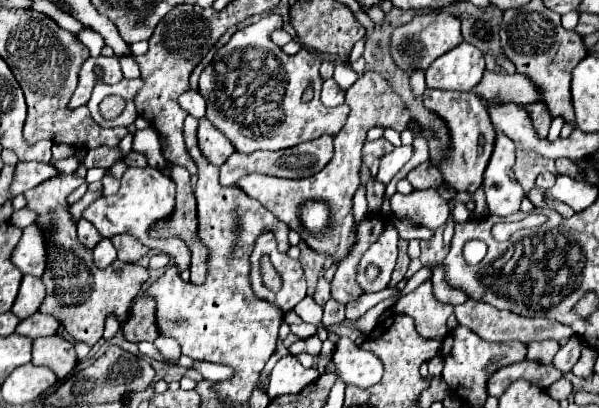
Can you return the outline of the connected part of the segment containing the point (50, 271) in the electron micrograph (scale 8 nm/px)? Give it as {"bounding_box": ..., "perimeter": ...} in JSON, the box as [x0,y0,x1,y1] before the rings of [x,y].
{"bounding_box":[24,175,148,345],"perimeter":[[[62,175],[44,181],[42,185],[24,193],[26,207],[36,213],[36,225],[46,239],[46,271],[42,283],[46,297],[40,311],[56,317],[74,341],[94,345],[102,337],[106,315],[116,315],[124,321],[132,299],[138,295],[142,283],[148,279],[148,271],[136,263],[116,261],[106,269],[98,269],[92,261],[92,251],[80,245],[76,239],[76,221],[70,215],[68,195],[74,193],[84,179],[76,175]]]}

